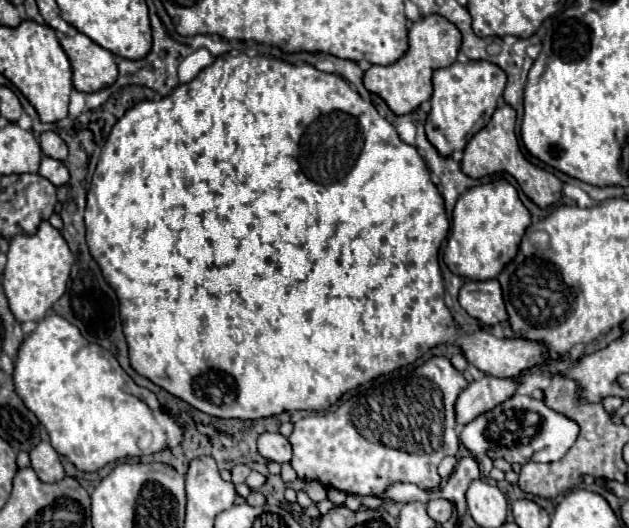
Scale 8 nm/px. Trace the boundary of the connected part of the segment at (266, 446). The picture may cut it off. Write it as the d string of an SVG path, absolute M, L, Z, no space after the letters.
M263 433L257 439L257 449L267 461L287 463L291 461L291 445L281 433Z

